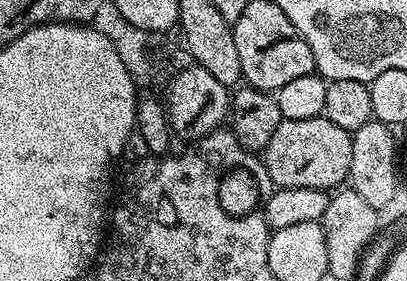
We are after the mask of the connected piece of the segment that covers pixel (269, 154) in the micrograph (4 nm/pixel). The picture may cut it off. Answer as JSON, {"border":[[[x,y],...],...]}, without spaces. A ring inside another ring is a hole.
{"border":[[[323,117],[294,121],[281,119],[274,137],[264,147],[262,158],[272,178],[273,188],[318,189],[331,192],[347,180],[350,169],[352,136]]]}

